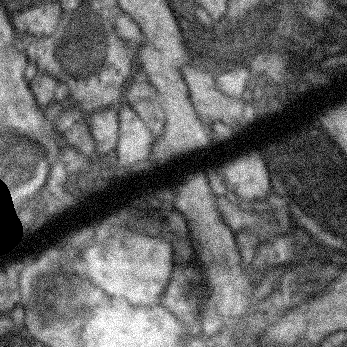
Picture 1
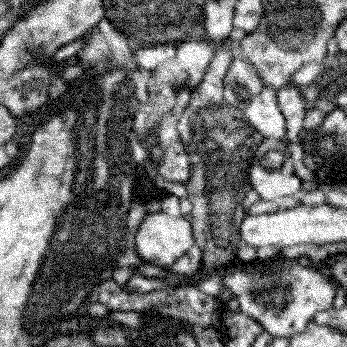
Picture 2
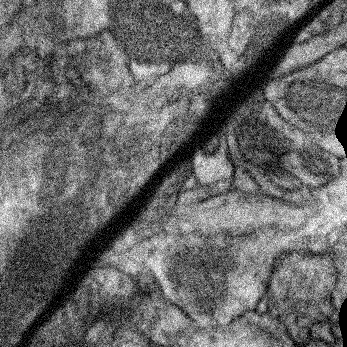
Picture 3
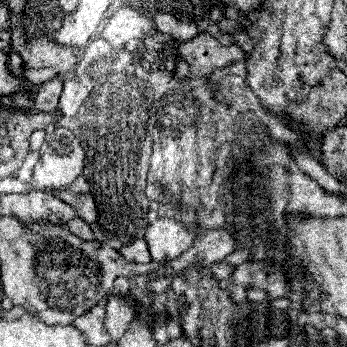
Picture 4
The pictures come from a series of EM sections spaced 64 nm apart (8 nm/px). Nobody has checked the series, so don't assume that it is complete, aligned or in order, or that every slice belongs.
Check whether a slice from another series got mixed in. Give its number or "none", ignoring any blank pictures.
none

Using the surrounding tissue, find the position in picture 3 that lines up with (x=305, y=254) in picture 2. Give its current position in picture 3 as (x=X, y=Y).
(x=235, y=246)

